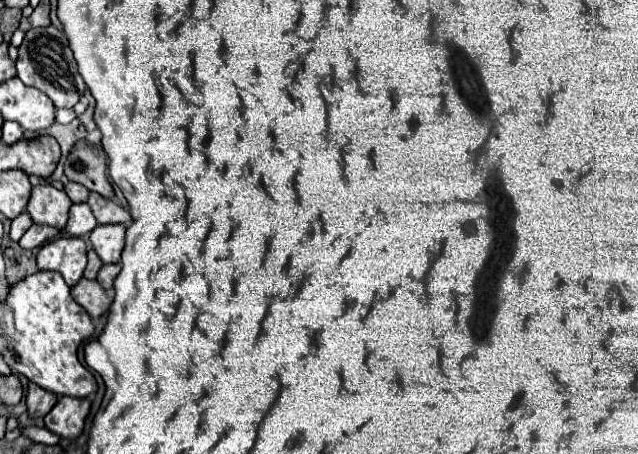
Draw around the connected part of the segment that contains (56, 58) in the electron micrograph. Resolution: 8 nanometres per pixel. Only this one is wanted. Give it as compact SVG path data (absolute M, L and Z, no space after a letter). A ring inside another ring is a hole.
M55 26L33 28L25 34L23 44L19 46L17 78L23 80L23 84L27 86L33 86L45 92L57 108L73 108L85 90L85 82L77 72L77 62L67 44L67 38Z

